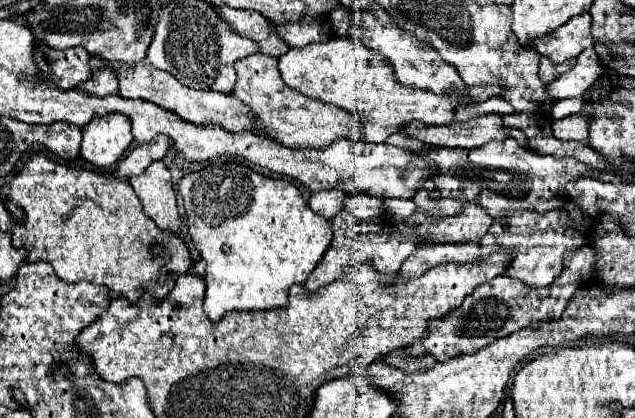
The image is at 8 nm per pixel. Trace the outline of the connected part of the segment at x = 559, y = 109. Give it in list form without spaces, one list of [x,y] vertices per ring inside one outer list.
[[[584,94],[584,96],[580,96],[580,98],[566,98],[566,100],[558,100],[558,102],[554,104],[552,112],[550,112],[552,120],[560,120],[560,118],[566,118],[566,116],[574,116],[574,114],[578,114],[578,112],[580,112],[580,108],[582,108],[582,98],[586,98],[586,94]]]

